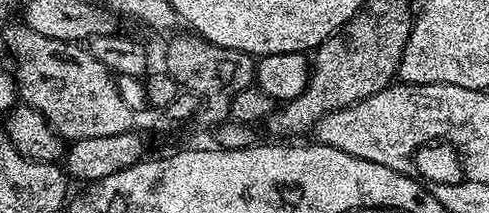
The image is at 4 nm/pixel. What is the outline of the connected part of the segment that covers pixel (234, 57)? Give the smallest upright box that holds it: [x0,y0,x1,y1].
[164,32,256,129]

